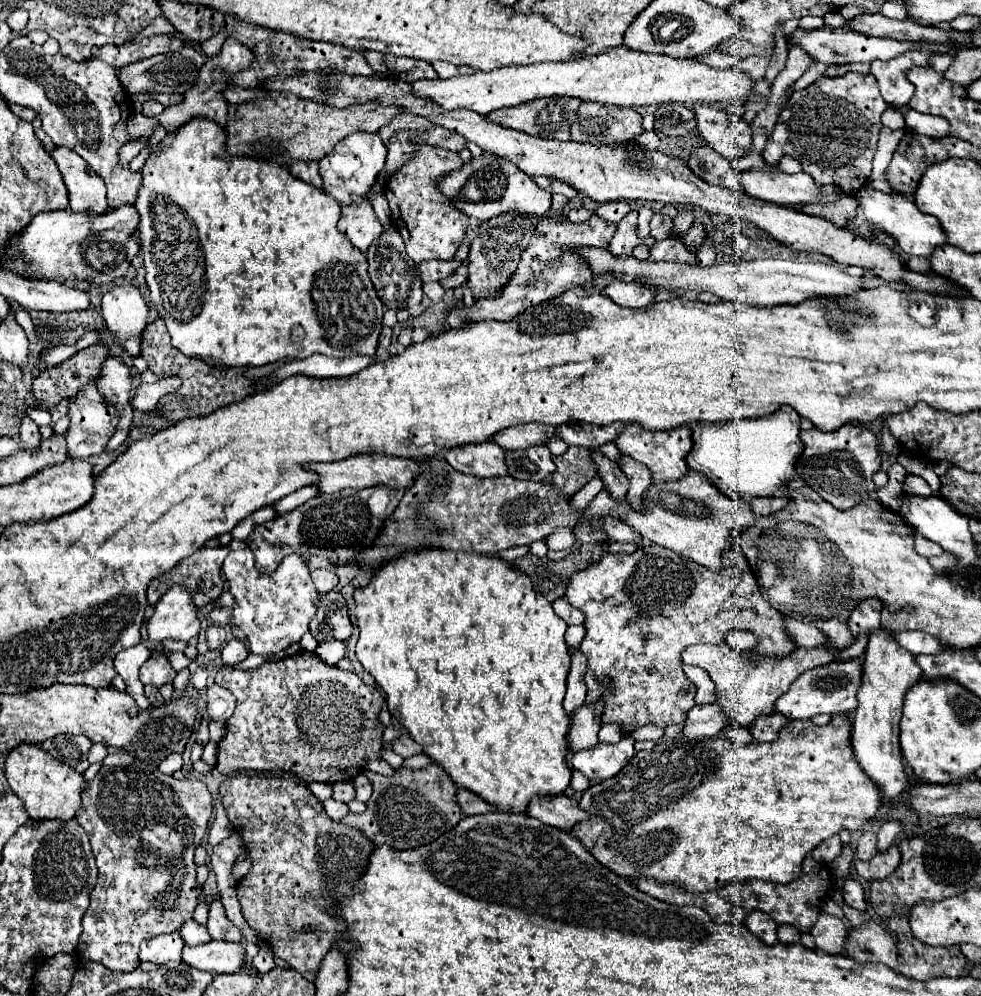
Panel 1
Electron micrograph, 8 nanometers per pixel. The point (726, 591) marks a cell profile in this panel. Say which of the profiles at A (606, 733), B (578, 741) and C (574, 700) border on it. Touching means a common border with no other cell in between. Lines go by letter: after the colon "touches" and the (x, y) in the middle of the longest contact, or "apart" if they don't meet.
A: touches (617, 726)
B: touches (600, 710)
C: touches (584, 674)

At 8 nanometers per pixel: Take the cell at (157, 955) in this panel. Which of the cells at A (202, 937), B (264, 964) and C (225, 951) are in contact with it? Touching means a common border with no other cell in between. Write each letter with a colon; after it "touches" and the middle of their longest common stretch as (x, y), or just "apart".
A: touches (182, 938)
B: apart
C: touches (182, 953)

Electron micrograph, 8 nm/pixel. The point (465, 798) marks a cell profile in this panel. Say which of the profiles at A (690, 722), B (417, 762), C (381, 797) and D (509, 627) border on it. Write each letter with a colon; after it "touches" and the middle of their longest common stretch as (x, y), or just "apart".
A: apart
B: apart
C: touches (459, 802)
D: touches (480, 796)

